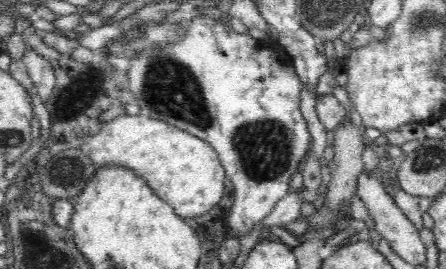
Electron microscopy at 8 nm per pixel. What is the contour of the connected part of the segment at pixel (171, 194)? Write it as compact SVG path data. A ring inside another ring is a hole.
M141 114L135 115L135 117L121 115L119 119L113 119L111 123L107 123L107 127L103 127L103 131L99 131L97 135L92 135L87 139L87 143L83 144L83 152L98 167L126 167L140 175L157 197L175 207L175 213L180 218L203 215L213 209L223 197L226 171L219 156L215 153L215 149L209 143L197 139L195 135L189 135L182 129L164 121Z

